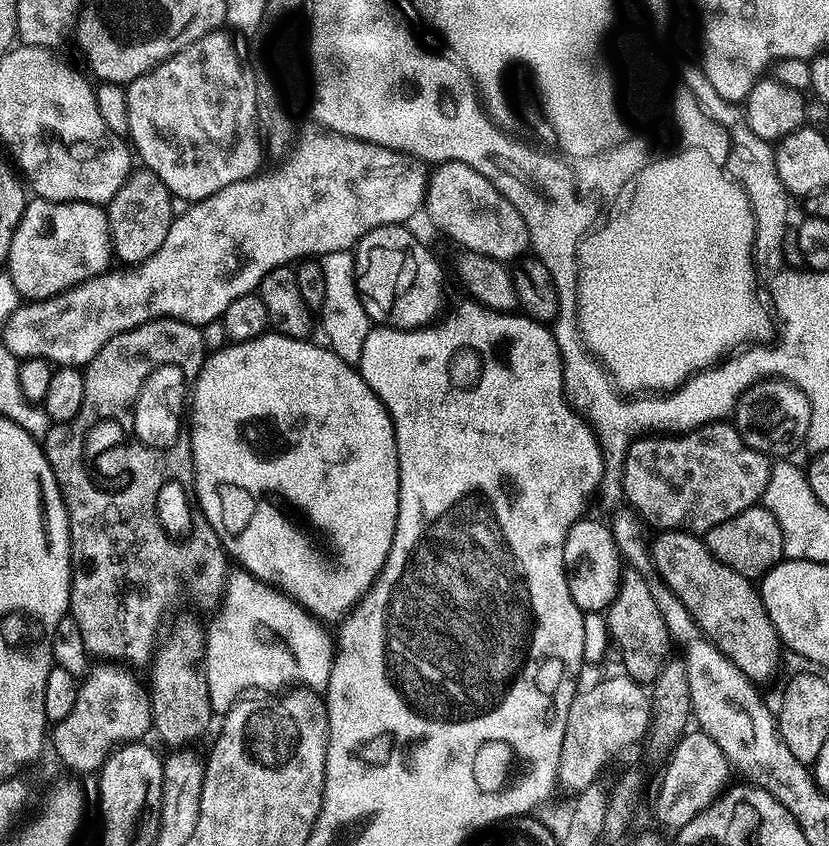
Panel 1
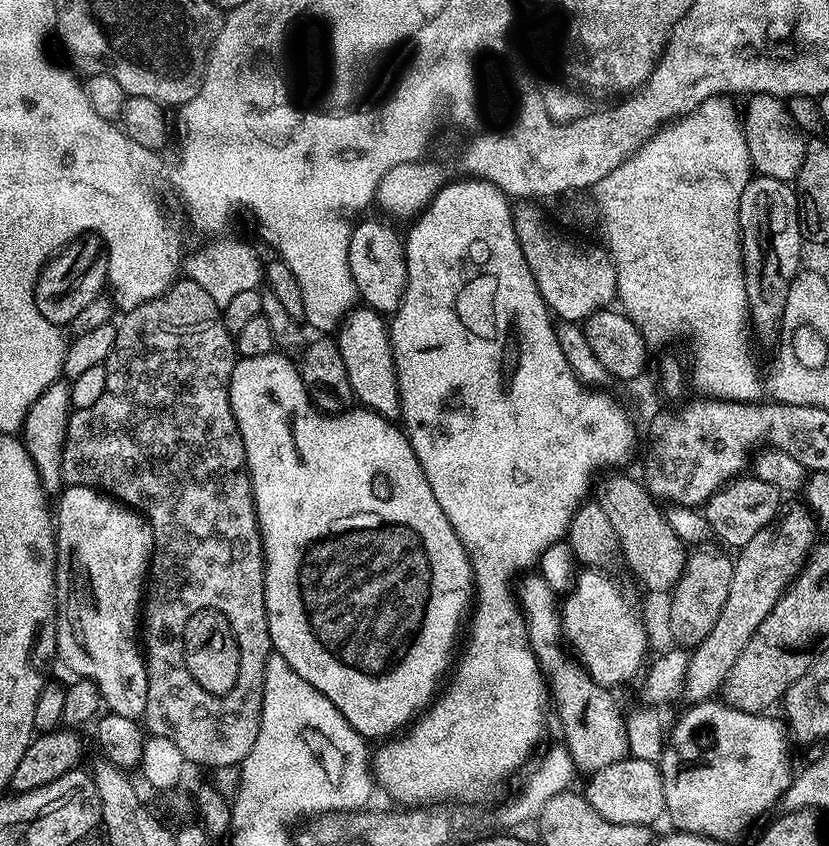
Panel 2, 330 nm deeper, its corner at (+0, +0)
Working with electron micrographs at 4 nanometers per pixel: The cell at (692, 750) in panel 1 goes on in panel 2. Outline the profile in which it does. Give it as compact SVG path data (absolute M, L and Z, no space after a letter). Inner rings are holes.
M628 756L618 763L612 763L589 777L584 795L593 811L610 822L620 825L655 825L655 821L665 815L665 792L659 765L646 759Z

